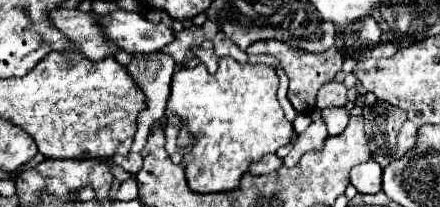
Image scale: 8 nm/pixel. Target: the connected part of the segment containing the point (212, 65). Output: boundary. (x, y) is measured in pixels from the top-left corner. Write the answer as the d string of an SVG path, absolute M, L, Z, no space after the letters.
M203 42L201 46L197 46L193 50L193 54L207 66L209 74L215 74L215 70L217 70L217 56L213 52L213 44L211 42Z

